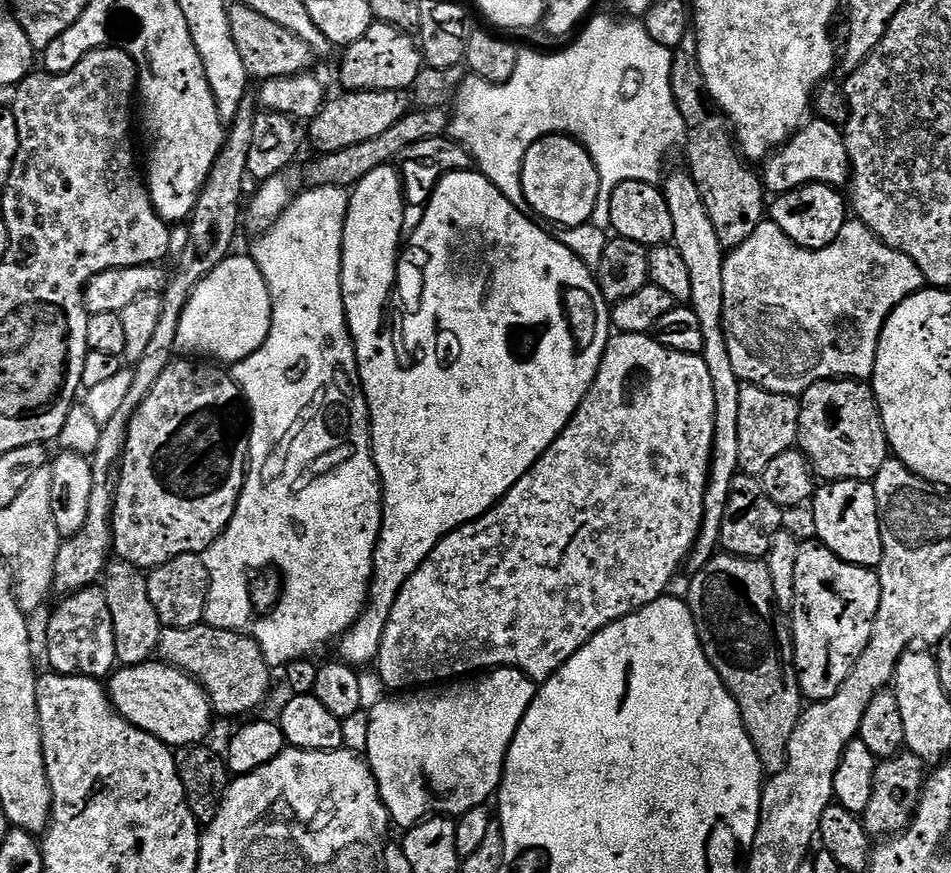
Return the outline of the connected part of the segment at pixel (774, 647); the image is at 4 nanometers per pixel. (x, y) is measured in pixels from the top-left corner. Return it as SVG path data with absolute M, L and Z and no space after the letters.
M716 554L691 574L693 576L688 584L686 603L698 630L698 642L702 642L702 650L710 666L714 666L714 670L728 687L728 693L732 695L734 702L738 702L744 729L754 742L761 769L768 774L780 772L784 769L788 755L788 743L802 715L802 697L795 675L790 674L789 665L787 668L780 657L780 644L776 641L774 584L770 582L767 563L763 559L747 560L744 556Z

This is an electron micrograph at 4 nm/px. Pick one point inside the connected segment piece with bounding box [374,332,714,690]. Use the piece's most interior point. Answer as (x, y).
(597, 529)

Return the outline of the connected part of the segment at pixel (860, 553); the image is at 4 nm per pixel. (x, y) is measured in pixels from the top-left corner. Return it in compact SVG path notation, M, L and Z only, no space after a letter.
M834 480L820 487L815 489L810 501L812 524L816 527L815 539L847 564L879 569L884 547L875 487L867 480Z

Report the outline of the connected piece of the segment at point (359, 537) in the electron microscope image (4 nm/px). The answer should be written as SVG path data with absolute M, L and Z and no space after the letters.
M338 186L309 187L308 192L293 195L292 201L278 219L261 231L256 245L250 249L258 270L262 270L262 278L266 278L266 286L272 299L272 325L269 336L257 352L250 354L244 361L237 363L234 379L242 393L243 403L250 413L250 431L248 433L248 454L244 485L236 503L232 517L224 532L213 542L208 551L203 553L204 569L208 575L208 597L204 607L203 623L214 628L225 628L227 624L246 624L248 622L248 600L246 588L240 586L240 574L280 574L280 606L278 610L262 620L254 634L253 642L260 647L264 660L273 669L280 670L292 660L311 657L311 652L319 650L323 644L339 641L340 637L355 624L360 613L368 603L368 586L372 582L372 555L376 549L376 539L380 536L380 513L382 511L382 493L380 491L380 475L376 472L376 463L372 460L372 431L368 428L368 403L364 390L360 387L360 371L356 365L356 348L348 335L348 319L342 298L342 246L344 245L344 223L348 217L350 192Z

